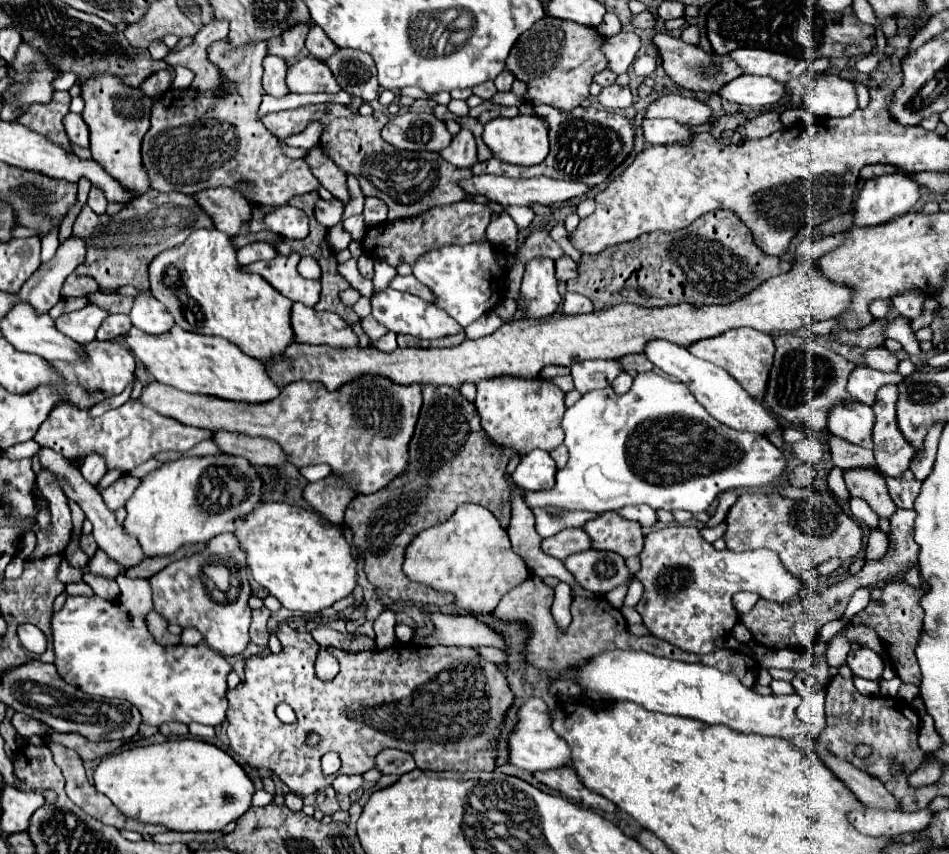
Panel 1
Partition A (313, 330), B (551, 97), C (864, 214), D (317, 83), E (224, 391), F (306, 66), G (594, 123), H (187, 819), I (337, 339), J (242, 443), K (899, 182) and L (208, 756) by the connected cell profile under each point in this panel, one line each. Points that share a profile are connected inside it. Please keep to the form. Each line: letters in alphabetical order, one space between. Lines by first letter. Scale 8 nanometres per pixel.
A I
B
C K
D F
E
G
H L
J

